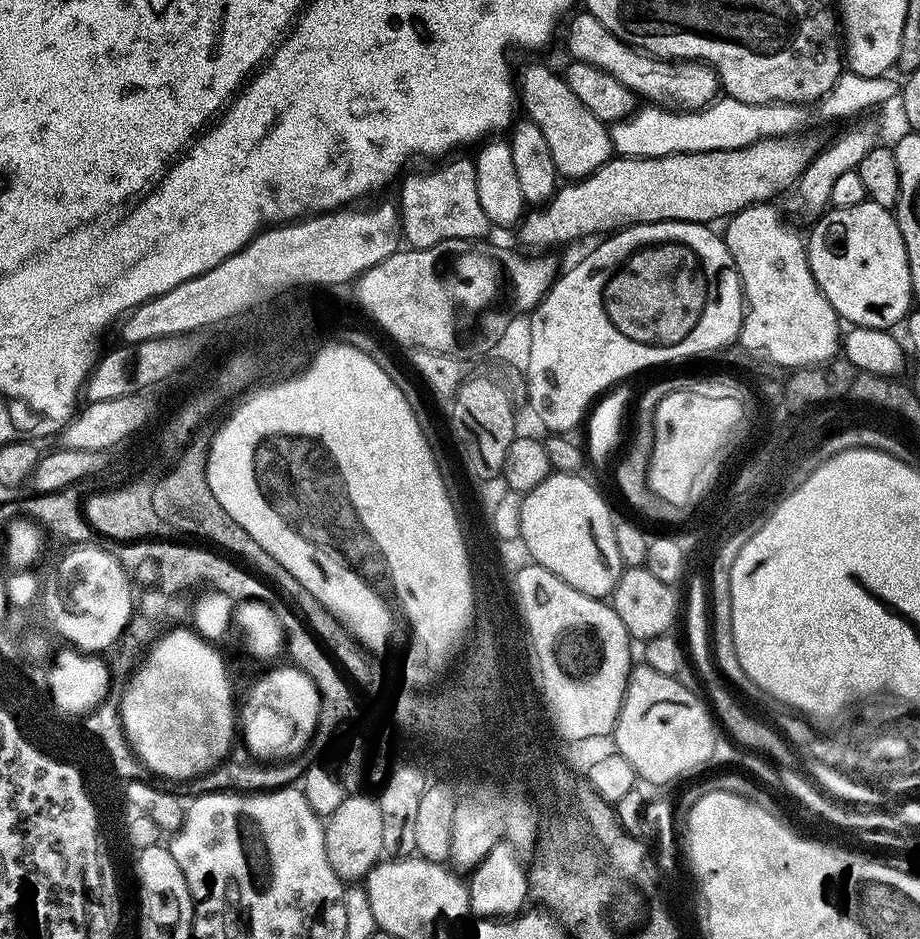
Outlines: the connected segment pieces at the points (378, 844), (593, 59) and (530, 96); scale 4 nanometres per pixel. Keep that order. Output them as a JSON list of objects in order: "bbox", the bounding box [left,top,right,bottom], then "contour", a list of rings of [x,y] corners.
[{"bbox":[326,795,388,882],"contour":[[[349,795],[342,802],[342,806],[338,806],[336,813],[327,817],[326,846],[328,847],[328,857],[341,880],[345,882],[351,882],[351,880],[367,881],[376,865],[385,859],[388,847],[386,842],[388,826],[386,812],[381,801],[379,804],[378,801],[371,800],[368,796]]]},{"bbox":[566,11,722,112],"contour":[[[581,11],[581,16],[575,16],[566,24],[568,52],[573,61],[606,70],[608,74],[618,78],[622,86],[636,93],[637,97],[644,99],[645,96],[648,99],[645,101],[673,112],[701,112],[721,99],[722,85],[715,68],[695,62],[657,60],[649,52],[610,34],[610,30],[606,30],[606,26],[602,26],[602,22],[598,22],[598,18],[594,18],[588,11]]]},{"bbox":[522,64,613,182],"contour":[[[532,64],[524,72],[522,80],[522,108],[529,112],[530,120],[541,128],[550,146],[557,173],[565,181],[575,182],[592,176],[613,159],[612,133],[570,90],[567,79],[551,72],[544,64]]]}]

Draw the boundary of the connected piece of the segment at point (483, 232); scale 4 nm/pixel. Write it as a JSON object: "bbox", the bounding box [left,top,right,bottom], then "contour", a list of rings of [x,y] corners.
{"bbox":[398,160,492,251],"contour":[[[456,160],[428,174],[405,175],[398,207],[402,217],[402,236],[415,251],[434,249],[454,240],[480,240],[492,232],[489,218],[478,195],[477,170],[469,160]]]}

